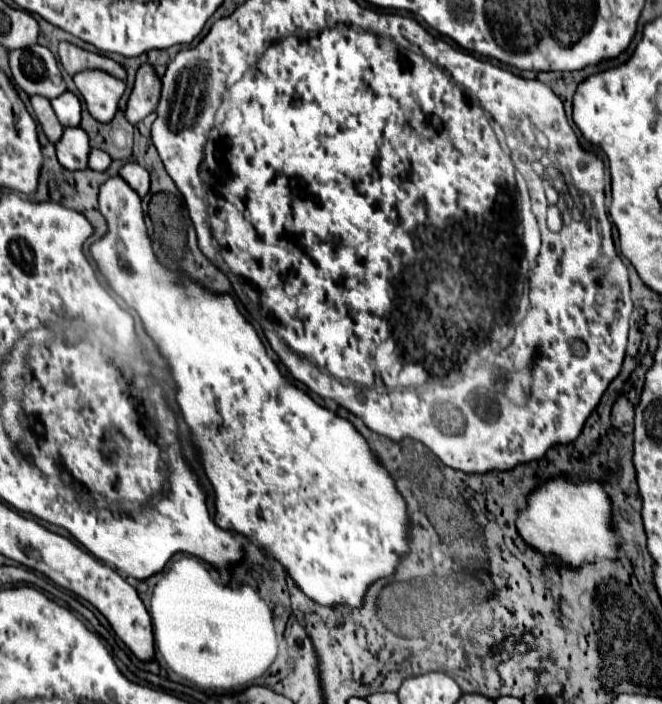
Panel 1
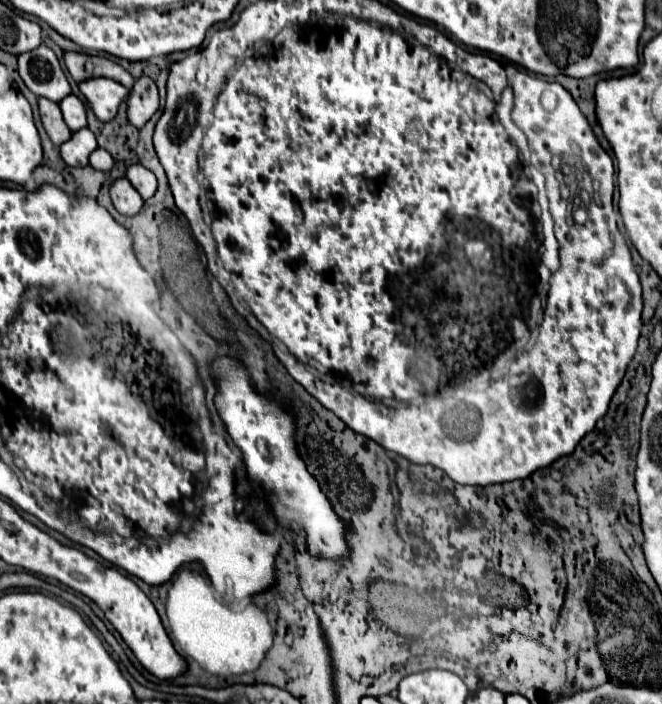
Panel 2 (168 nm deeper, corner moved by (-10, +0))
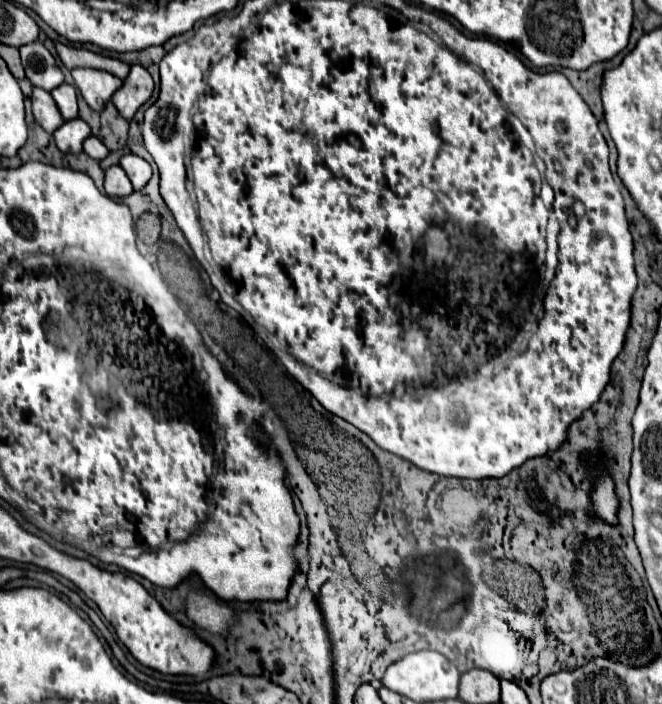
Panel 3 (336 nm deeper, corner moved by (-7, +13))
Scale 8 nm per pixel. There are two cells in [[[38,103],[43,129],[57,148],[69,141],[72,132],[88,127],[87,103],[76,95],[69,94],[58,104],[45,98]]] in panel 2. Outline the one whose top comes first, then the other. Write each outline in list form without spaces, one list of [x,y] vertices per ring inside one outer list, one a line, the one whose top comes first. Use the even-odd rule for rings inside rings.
[[[69,94],[58,103],[62,111],[63,119],[71,132],[88,127],[86,119],[87,103],[76,95]]]
[[[39,98],[38,103],[43,129],[47,132],[53,145],[60,148],[61,144],[69,141],[72,132],[63,119],[59,104],[45,98]]]

